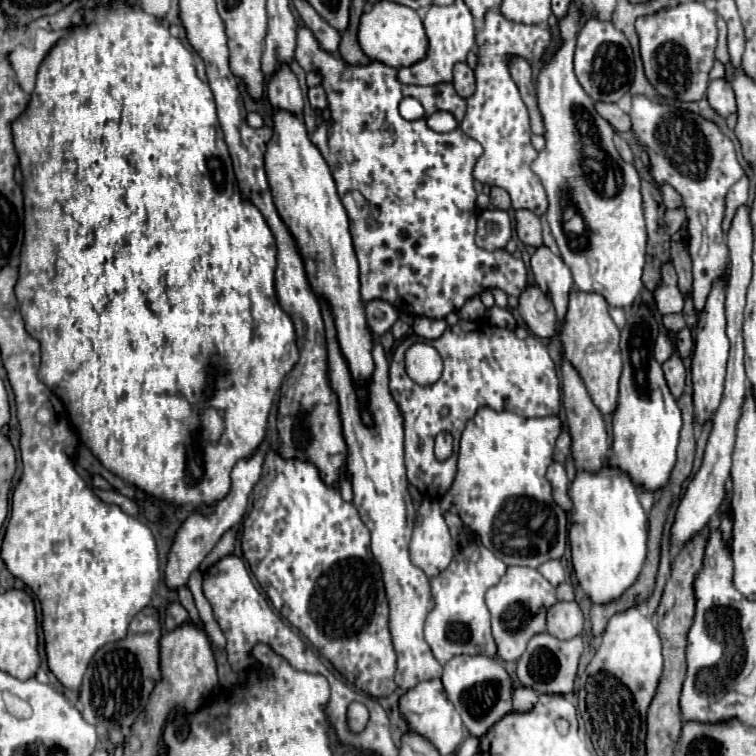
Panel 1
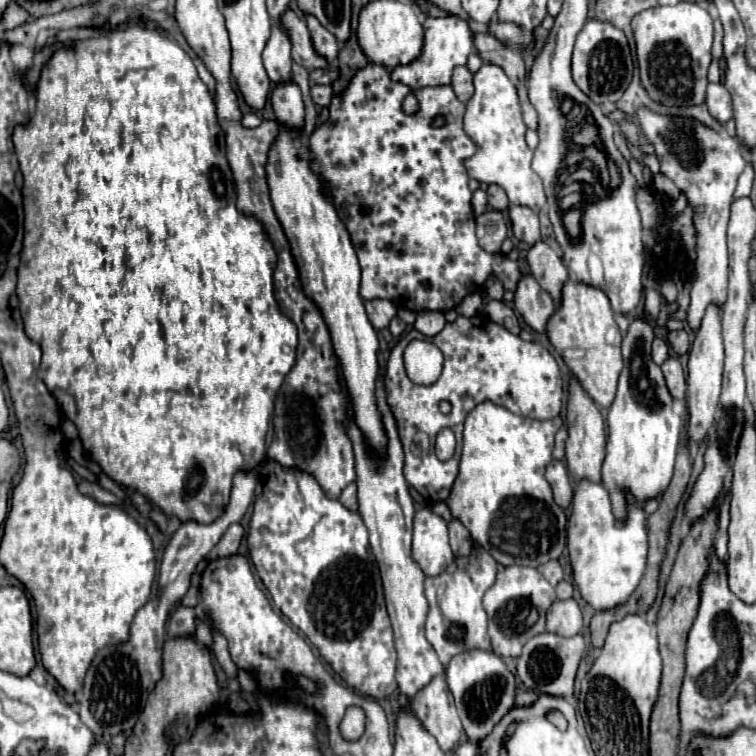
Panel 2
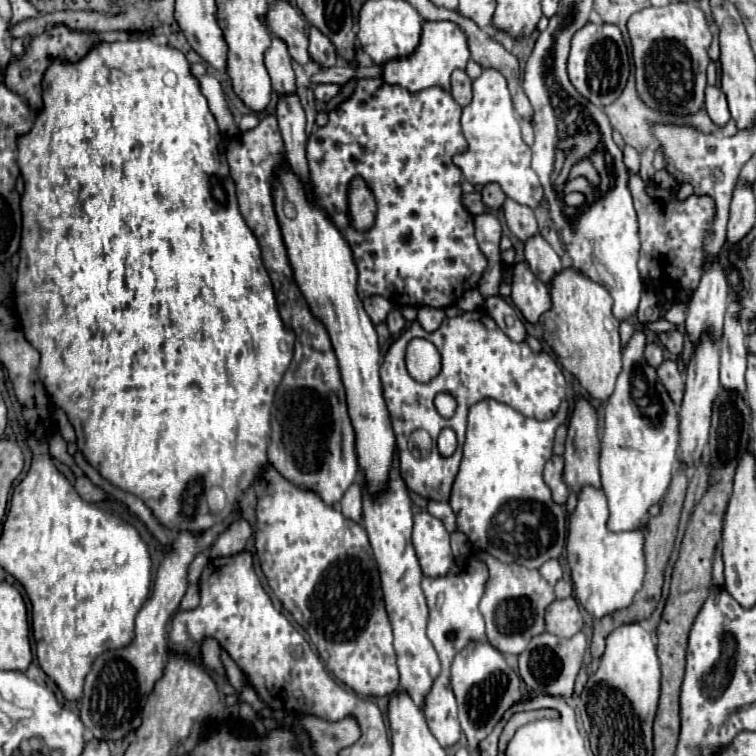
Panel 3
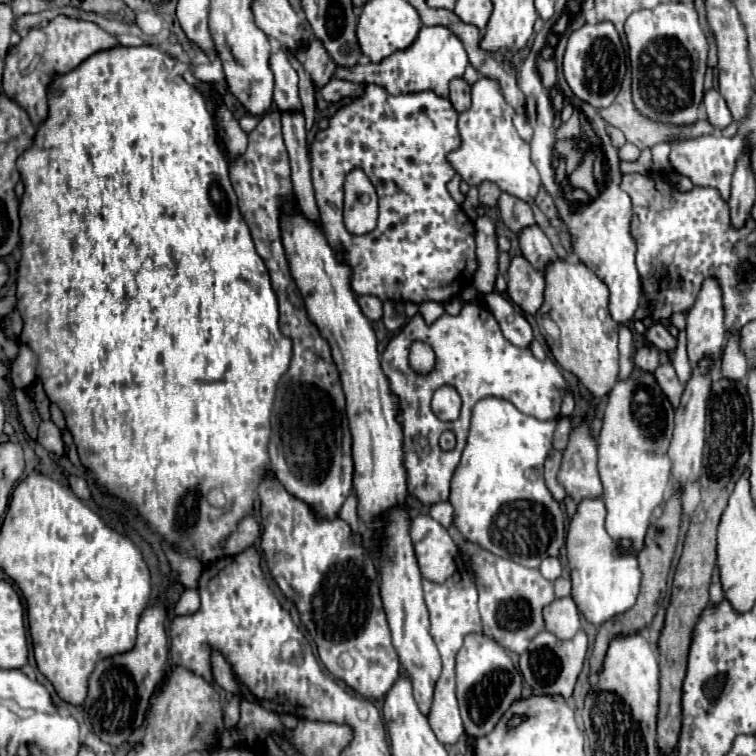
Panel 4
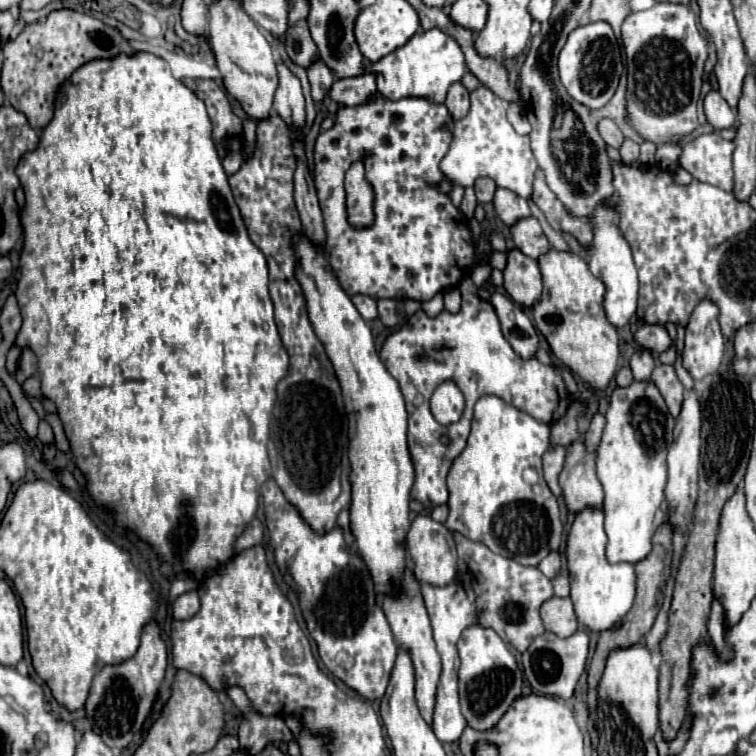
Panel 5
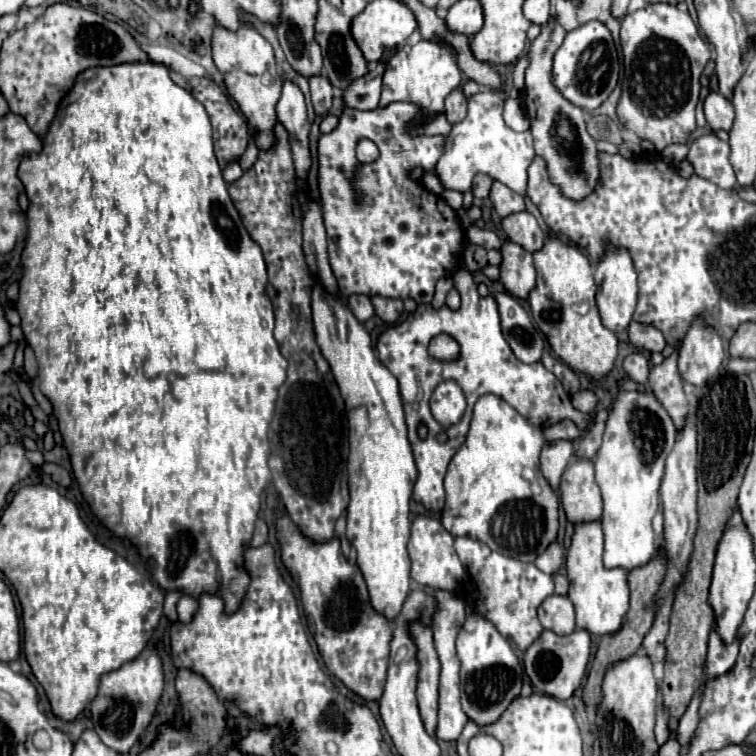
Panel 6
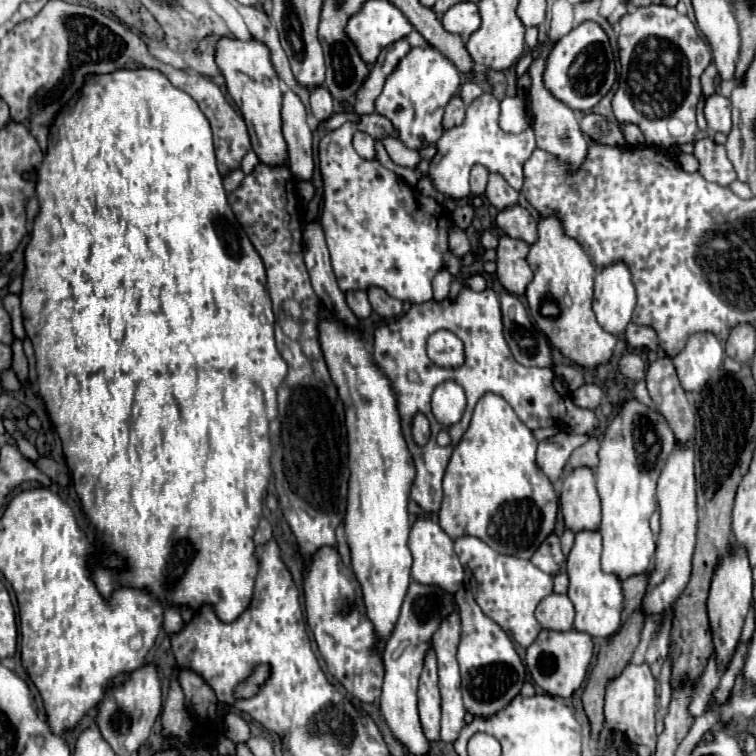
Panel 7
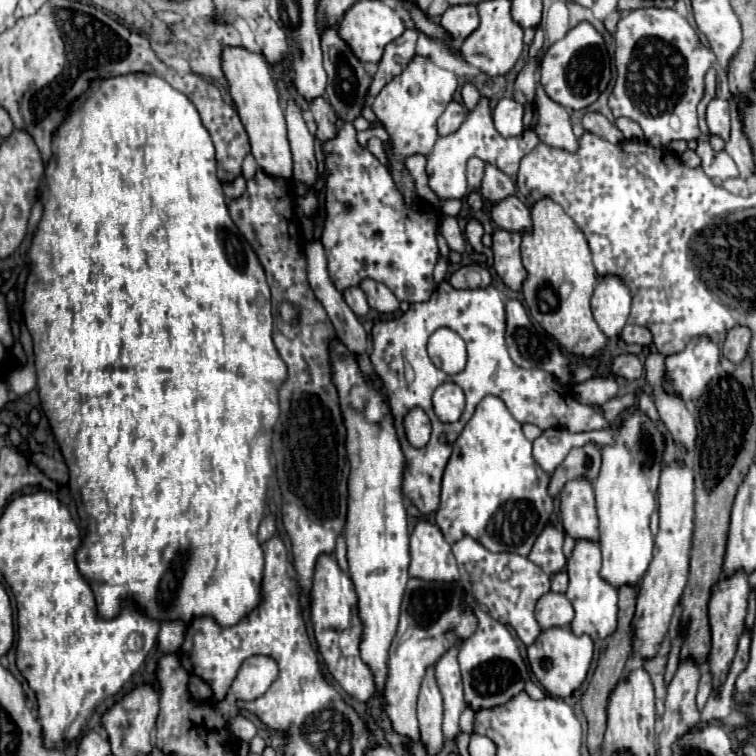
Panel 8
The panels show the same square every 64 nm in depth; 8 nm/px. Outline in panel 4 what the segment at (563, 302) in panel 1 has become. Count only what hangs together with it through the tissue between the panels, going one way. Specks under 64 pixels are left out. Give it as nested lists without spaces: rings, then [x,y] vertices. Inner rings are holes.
[[[538,224],[526,226],[526,228],[518,234],[518,244],[520,244],[520,250],[522,250],[524,258],[526,258],[536,270],[544,270],[546,264],[550,264],[550,262],[556,258],[556,252],[554,252],[550,240],[546,238],[546,234],[540,230]]]

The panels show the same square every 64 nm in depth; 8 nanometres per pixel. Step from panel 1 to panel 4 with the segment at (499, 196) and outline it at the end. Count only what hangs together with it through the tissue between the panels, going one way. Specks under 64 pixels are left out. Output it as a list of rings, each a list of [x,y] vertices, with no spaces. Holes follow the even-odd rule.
[[[486,180],[478,186],[478,200],[482,206],[496,206],[498,196],[500,196],[500,188],[494,182]]]

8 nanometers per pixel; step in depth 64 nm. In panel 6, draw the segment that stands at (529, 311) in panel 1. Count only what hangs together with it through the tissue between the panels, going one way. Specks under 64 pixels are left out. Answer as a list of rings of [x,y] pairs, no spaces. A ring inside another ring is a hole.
[[[504,240],[502,248],[502,264],[500,264],[500,280],[504,288],[516,298],[528,298],[530,290],[536,284],[536,270],[532,262],[532,254],[522,246]]]

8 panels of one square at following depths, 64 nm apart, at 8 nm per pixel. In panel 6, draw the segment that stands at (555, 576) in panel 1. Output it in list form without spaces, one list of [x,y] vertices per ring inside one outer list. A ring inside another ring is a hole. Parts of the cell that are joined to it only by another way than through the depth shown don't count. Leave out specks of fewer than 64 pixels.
[[[552,542],[552,544],[544,550],[544,554],[540,554],[540,556],[534,560],[534,564],[536,564],[542,572],[546,572],[546,574],[556,574],[558,568],[562,566],[562,562],[564,562],[564,550],[562,550],[562,546],[560,546],[558,542]]]

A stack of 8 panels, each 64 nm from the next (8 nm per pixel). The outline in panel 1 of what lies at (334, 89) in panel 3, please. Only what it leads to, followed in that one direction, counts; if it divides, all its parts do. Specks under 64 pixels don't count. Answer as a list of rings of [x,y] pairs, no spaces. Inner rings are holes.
[[[314,86],[314,88],[310,88],[308,98],[310,98],[312,108],[324,110],[324,108],[328,106],[328,102],[326,102],[326,92],[324,92],[324,88],[322,88],[322,86]]]

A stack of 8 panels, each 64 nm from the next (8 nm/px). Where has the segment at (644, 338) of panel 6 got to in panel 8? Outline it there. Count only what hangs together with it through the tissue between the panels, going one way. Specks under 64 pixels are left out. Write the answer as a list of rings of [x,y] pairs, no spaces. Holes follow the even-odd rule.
[[[632,324],[624,326],[620,338],[622,338],[626,344],[640,344],[640,346],[652,344],[652,334],[650,334],[650,330],[646,330],[646,328],[642,328],[642,326],[632,326]]]

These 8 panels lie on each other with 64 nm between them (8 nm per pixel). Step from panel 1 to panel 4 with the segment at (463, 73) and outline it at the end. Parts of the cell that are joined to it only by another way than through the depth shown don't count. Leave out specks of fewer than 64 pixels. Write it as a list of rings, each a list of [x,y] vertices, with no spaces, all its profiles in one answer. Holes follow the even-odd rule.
[[[456,78],[450,82],[450,102],[454,106],[454,110],[460,114],[464,110],[470,108],[470,86],[462,80],[462,78]]]

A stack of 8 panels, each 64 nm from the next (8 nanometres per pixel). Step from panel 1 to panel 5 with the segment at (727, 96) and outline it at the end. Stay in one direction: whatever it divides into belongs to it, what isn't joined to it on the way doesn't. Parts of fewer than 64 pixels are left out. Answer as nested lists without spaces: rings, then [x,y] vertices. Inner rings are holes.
[[[716,90],[706,94],[706,98],[704,98],[704,112],[706,112],[708,124],[714,126],[714,130],[730,128],[736,122],[736,116],[734,116],[732,108],[728,106],[728,102]]]

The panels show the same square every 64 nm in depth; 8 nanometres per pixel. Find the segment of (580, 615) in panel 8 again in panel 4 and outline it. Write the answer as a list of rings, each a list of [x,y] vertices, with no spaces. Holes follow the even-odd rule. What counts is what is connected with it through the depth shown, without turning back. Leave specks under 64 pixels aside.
[[[600,498],[582,500],[566,534],[566,554],[572,572],[572,598],[578,606],[578,612],[594,626],[600,626],[634,606],[642,576],[638,570],[638,560],[632,554],[614,554],[616,544],[604,530],[604,518],[606,508]]]

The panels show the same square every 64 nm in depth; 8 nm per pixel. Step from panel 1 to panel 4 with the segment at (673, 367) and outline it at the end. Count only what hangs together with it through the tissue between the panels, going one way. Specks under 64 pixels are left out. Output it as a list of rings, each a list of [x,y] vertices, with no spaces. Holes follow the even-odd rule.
[[[670,362],[660,364],[658,370],[654,370],[654,378],[656,378],[658,386],[662,388],[662,392],[666,394],[666,398],[670,400],[670,404],[674,408],[678,408],[680,398],[682,398],[682,392],[684,392],[684,384],[678,380],[672,364]]]

